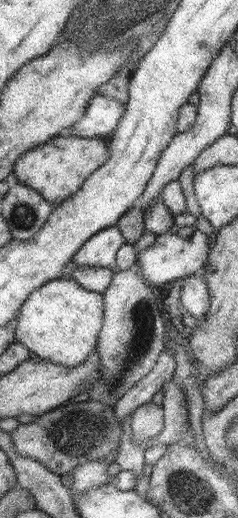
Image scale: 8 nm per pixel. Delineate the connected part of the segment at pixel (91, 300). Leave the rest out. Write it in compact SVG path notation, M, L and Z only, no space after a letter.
M68 274L50 280L32 291L24 301L18 314L16 340L23 344L36 358L50 360L54 364L75 367L84 363L84 360L97 350L98 337L103 327L105 302L102 293L86 290Z

